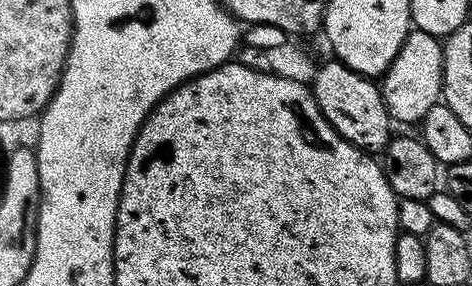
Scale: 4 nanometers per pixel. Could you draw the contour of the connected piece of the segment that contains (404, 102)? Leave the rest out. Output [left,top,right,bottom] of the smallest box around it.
[381,29,443,123]

